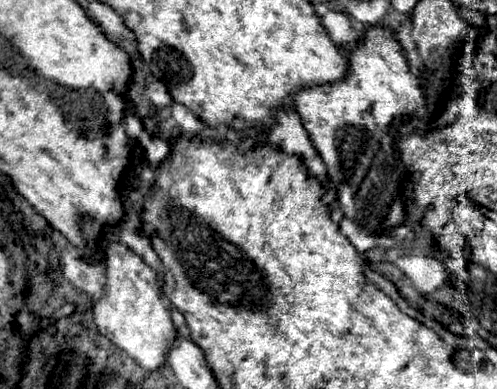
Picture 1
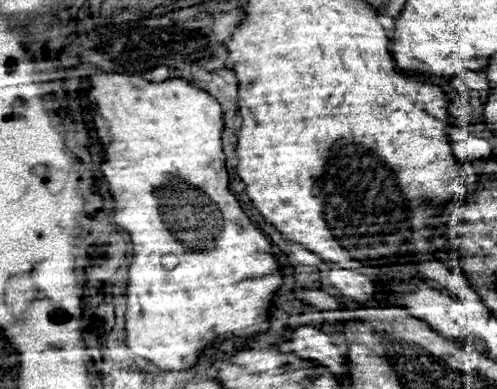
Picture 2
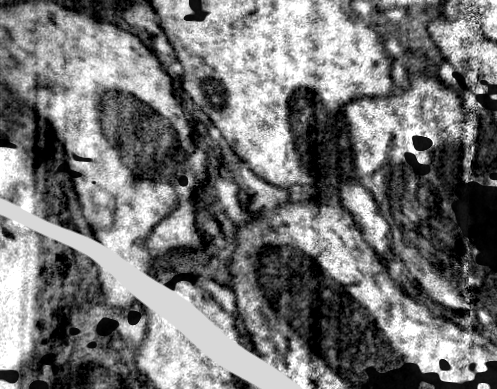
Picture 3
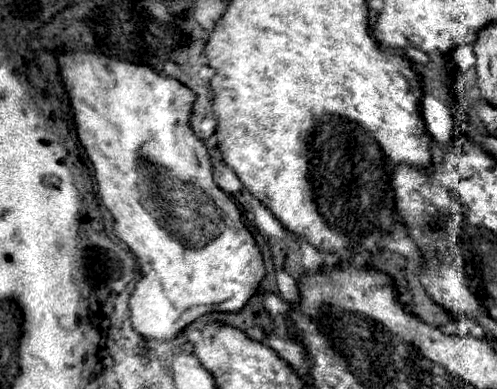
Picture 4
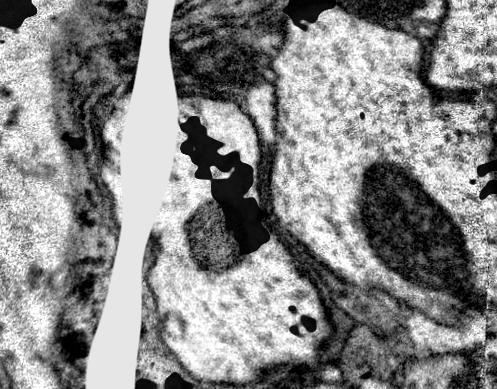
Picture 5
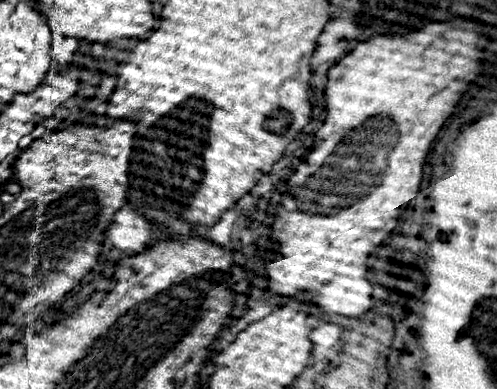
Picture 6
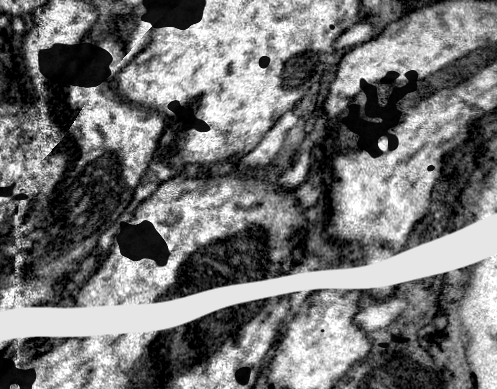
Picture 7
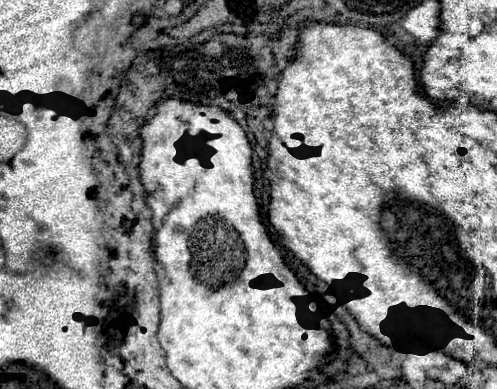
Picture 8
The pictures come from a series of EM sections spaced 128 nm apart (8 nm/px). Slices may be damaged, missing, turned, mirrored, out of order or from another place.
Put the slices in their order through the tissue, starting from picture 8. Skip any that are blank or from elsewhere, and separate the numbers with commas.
8, 5, 2, 4, 6, 3, 7, 1

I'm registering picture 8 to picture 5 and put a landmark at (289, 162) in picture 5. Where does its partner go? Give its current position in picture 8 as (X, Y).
(267, 164)

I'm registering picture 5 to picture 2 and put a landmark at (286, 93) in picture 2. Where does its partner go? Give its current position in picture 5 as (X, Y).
(298, 98)

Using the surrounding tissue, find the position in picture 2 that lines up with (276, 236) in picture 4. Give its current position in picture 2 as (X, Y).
(274, 235)

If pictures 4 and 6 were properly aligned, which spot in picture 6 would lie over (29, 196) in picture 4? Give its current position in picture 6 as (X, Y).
(465, 186)

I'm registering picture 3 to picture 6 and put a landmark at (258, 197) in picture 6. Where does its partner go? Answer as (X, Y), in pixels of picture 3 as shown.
(253, 184)

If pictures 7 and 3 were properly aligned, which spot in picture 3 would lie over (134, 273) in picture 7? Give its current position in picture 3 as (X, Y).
(352, 269)

